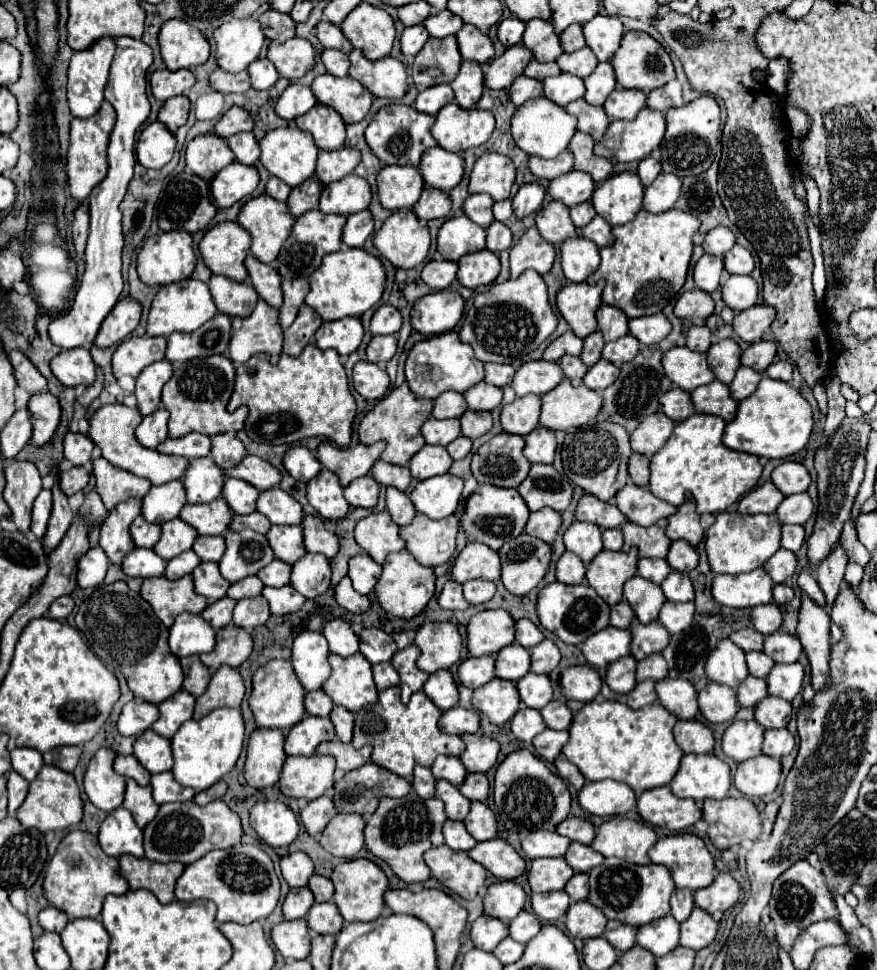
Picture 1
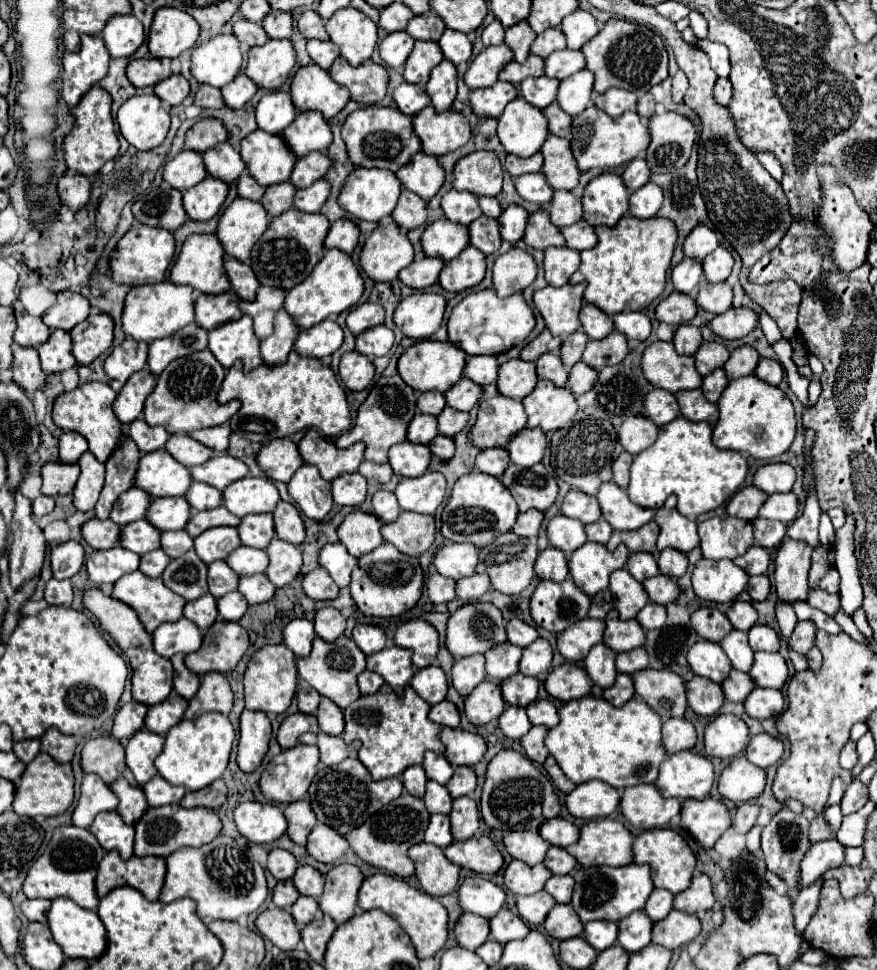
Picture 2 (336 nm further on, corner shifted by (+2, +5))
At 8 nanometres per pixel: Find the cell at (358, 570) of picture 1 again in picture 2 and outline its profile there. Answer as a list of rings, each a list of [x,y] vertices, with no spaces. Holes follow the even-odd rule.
[[[326,544],[320,552],[320,566],[328,570],[328,574],[340,588],[350,584],[350,574],[356,562],[358,560],[348,554],[344,544]]]

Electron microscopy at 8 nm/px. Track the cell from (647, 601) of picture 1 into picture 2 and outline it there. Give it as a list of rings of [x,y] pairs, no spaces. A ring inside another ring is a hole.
[[[624,568],[612,572],[610,590],[614,594],[614,604],[622,620],[634,618],[648,604],[648,594],[644,592],[642,584]]]

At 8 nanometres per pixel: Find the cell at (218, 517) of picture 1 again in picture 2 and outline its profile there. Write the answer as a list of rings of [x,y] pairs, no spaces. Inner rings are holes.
[[[184,496],[178,498],[154,498],[146,518],[158,530],[184,530],[192,516],[192,508]]]

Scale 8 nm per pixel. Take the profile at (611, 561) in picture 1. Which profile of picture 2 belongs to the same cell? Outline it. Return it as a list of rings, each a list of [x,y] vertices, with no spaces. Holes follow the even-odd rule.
[[[586,542],[578,550],[570,554],[570,574],[578,588],[588,592],[588,596],[596,596],[604,588],[608,588],[608,578],[614,570],[626,566],[630,552],[620,544],[614,552],[610,552],[604,544]]]

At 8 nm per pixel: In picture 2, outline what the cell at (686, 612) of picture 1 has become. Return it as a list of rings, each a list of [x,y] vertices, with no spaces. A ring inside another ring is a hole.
[[[648,602],[636,616],[636,620],[640,622],[640,626],[644,630],[654,630],[654,628],[662,628],[666,624],[666,618],[668,618],[668,612],[664,606],[660,604],[652,604]]]

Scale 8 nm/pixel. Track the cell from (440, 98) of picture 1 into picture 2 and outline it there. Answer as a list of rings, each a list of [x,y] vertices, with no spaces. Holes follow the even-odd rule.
[[[404,82],[394,90],[394,102],[404,114],[418,114],[422,108],[430,104],[430,98],[422,86]]]

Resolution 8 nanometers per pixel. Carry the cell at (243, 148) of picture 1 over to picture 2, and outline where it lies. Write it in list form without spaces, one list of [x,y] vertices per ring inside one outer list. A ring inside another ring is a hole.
[[[228,142],[216,144],[214,148],[206,150],[204,164],[210,176],[222,178],[224,182],[234,182],[246,170],[246,162],[242,160],[240,152]]]

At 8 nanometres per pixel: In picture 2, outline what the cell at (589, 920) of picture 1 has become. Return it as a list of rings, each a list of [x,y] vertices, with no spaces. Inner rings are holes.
[[[556,904],[548,912],[548,916],[544,920],[544,928],[550,936],[554,936],[558,940],[582,936],[582,932],[584,932],[584,924],[580,922],[580,918],[576,916],[576,912],[570,904]]]

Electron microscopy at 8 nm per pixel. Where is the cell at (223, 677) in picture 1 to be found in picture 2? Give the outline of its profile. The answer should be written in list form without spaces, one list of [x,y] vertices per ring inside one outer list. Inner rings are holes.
[[[208,672],[200,682],[200,690],[192,700],[188,700],[188,710],[184,718],[198,718],[206,712],[228,714],[232,710],[232,688],[224,674]]]

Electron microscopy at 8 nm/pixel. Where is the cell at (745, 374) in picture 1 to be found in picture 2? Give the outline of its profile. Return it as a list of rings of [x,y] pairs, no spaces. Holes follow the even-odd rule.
[[[716,368],[716,372],[712,372],[704,378],[702,392],[710,402],[718,402],[718,398],[722,396],[726,386],[728,386],[728,376],[726,376],[724,368]]]

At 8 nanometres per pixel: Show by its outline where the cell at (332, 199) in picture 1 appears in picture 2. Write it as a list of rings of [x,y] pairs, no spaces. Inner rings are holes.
[[[320,178],[312,186],[296,192],[294,208],[302,210],[302,212],[320,212],[320,208],[326,204],[328,196],[330,196],[330,184],[324,178]]]

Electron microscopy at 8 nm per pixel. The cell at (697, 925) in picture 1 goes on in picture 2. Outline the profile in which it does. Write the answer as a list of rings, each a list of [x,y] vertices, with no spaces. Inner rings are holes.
[[[672,910],[664,920],[654,922],[652,940],[670,950],[676,950],[696,940],[700,932],[702,932],[702,926],[700,926],[698,916],[684,914],[680,910]]]

